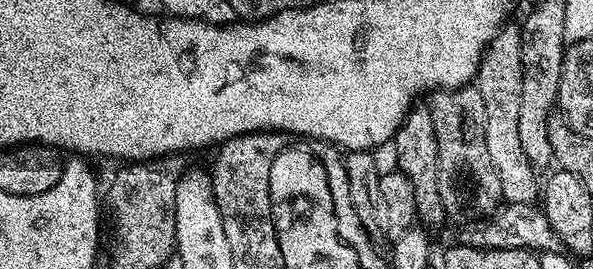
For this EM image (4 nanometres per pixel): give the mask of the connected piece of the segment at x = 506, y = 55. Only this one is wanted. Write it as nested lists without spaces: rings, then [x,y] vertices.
[[[505,23],[486,46],[474,77],[474,86],[482,94],[482,106],[486,106],[486,150],[490,153],[490,162],[494,162],[504,200],[508,204],[535,205],[541,195],[542,184],[539,179],[536,181],[537,169],[532,167],[530,158],[526,158],[526,150],[522,150],[522,137],[518,134],[518,114],[522,111],[522,42],[520,29],[515,23]]]

